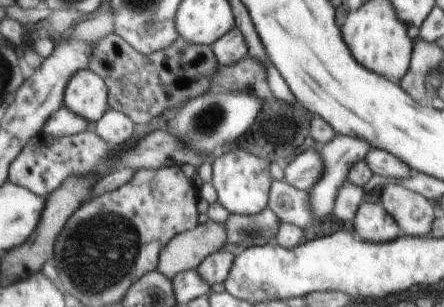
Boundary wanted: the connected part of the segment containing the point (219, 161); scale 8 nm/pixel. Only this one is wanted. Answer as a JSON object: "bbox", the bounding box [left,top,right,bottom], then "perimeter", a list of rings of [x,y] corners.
{"bbox":[211,146,273,216],"perimeter":[[[234,146],[223,151],[220,157],[214,157],[211,163],[211,183],[217,191],[217,201],[230,214],[249,216],[260,213],[269,202],[269,191],[273,182],[269,172],[271,162],[272,157],[265,159]]]}

